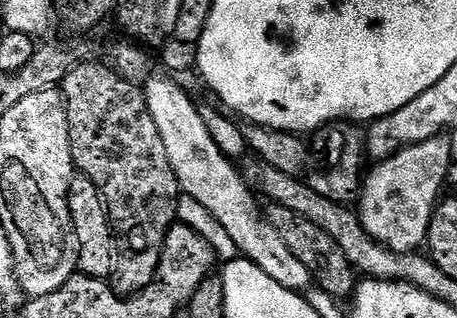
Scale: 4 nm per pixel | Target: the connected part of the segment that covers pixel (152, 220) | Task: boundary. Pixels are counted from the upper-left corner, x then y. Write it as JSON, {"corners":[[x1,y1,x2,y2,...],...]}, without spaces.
{"corners":[[101,62,82,63,76,65,63,78,60,91,62,97,66,100,66,113,68,114,68,126,70,127,70,149,72,150,72,158,74,159,75,169,81,175,88,177,96,187,102,189,102,198,106,201,106,210,110,214,110,223,113,231,116,233,120,243,116,248,116,263,114,265,114,275,112,277,112,287,117,296,132,296,135,292,142,292,154,280,154,275,158,269,158,263,164,259,164,249,166,246,166,232,176,223,176,214,178,199,180,197,180,189,178,179,172,170,172,166,168,162,168,150,164,150,164,142,160,138,160,130,156,126,156,122,152,122,152,114,146,105,146,93,141,87,133,85,132,82,126,82,124,78,120,78,107,68]]}

